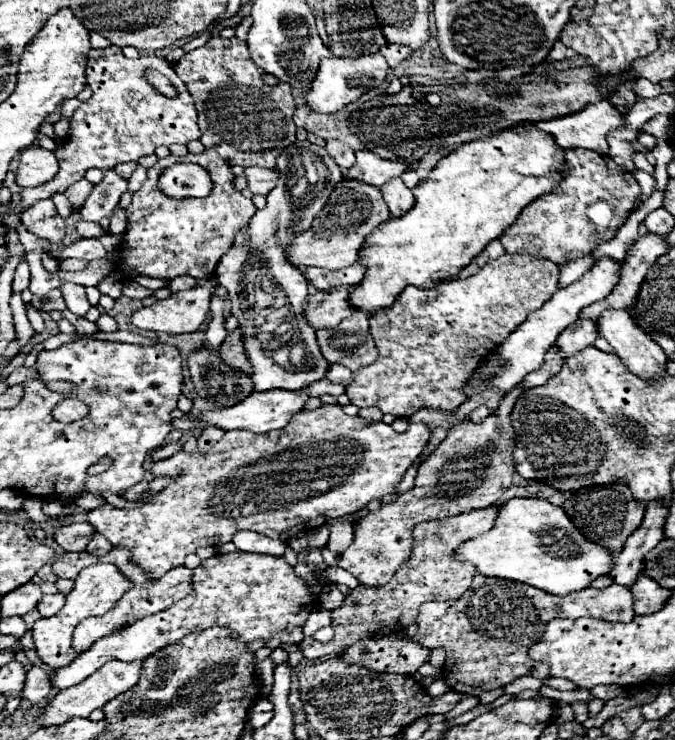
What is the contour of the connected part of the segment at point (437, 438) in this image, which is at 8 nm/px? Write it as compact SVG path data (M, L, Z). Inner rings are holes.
M485 395L485 399L467 399L465 403L461 403L453 411L445 411L445 409L439 409L439 411L437 409L421 409L421 411L413 413L409 417L409 421L413 421L413 423L425 423L425 425L431 427L431 439L429 439L427 447L421 451L421 455L417 457L417 463L423 463L427 459L427 455L435 447L441 445L443 437L447 435L453 425L467 421L473 409L477 409L483 403L483 405L487 405L493 411L499 401L501 401L501 395Z

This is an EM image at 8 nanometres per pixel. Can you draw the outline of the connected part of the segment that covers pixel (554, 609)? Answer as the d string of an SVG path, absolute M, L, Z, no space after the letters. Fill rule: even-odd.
M475 575L471 587L457 601L429 601L421 605L417 615L419 631L415 639L429 649L445 647L447 661L443 665L443 679L449 689L461 695L481 695L485 691L505 687L523 675L537 679L549 677L549 667L535 663L527 653L537 641L541 641L547 623L555 617L595 617L629 623L635 617L631 591L629 587L613 583L605 589L587 587L565 597L557 597L523 583L481 579Z

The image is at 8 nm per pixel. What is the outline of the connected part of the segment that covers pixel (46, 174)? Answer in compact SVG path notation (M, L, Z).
M27 147L21 151L21 163L15 181L21 187L39 187L41 183L53 179L57 167L59 163L53 151L47 151L43 147Z

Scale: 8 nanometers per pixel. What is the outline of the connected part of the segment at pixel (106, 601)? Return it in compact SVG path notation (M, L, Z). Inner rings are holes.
M95 563L95 565L89 565L85 567L79 577L75 579L75 587L71 589L71 593L67 595L67 603L65 607L57 613L57 615L51 615L51 617L41 617L33 623L33 629L31 629L31 635L33 635L33 641L35 641L35 649L37 649L37 655L47 663L51 665L53 669L59 669L67 663L71 663L71 659L77 657L77 653L73 651L71 647L71 635L73 635L73 629L79 621L91 617L91 615L105 615L109 609L113 609L117 605L117 601L123 597L123 593L127 589L131 589L135 583L125 577L121 573L121 569L113 563Z

